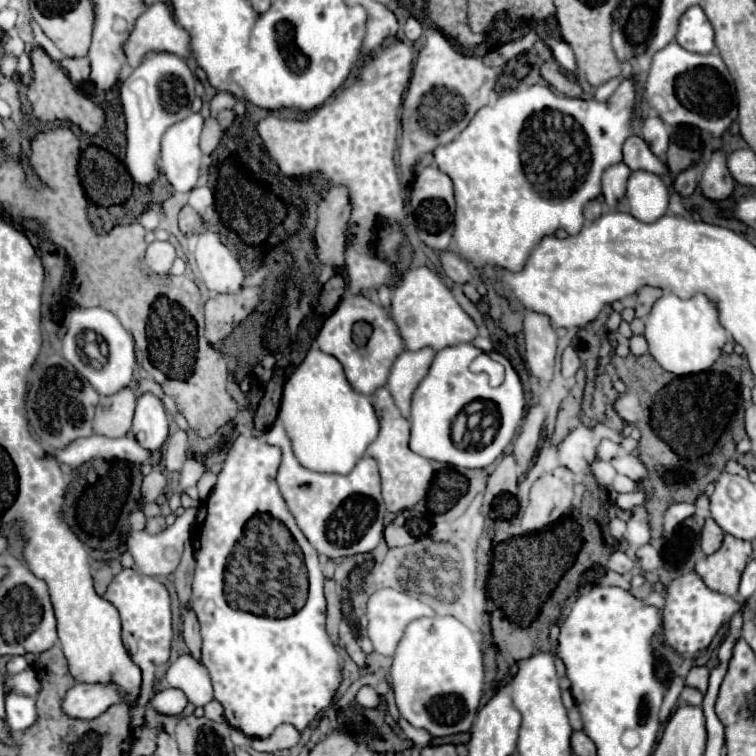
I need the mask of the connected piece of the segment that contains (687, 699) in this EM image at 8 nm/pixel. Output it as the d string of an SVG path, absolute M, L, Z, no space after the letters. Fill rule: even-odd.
M683 687L683 691L681 691L681 697L679 697L683 703L687 703L687 705L695 705L695 707L701 707L701 701L703 701L703 695L697 691L697 689L693 689L693 687Z

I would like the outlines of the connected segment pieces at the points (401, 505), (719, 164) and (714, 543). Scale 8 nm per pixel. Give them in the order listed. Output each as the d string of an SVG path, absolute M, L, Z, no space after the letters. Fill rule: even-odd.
M381 387L381 389L375 391L371 403L373 403L373 409L379 417L379 435L369 445L367 455L373 457L379 465L381 491L383 491L383 501L387 505L387 511L389 513L399 513L403 509L413 507L415 503L419 503L425 497L427 487L429 487L431 477L433 477L433 467L431 467L427 457L421 457L421 455L417 455L409 449L409 429L411 429L411 425L409 425L407 419L401 417L399 409L393 403L391 393L385 387Z
M715 151L709 165L705 165L699 189L711 201L723 201L723 199L731 197L731 193L735 189L735 181L725 165L723 151Z
M709 517L705 519L705 525L703 525L703 533L701 533L701 549L705 555L711 555L715 553L719 547L721 547L721 541L723 541L725 533L721 531L721 527Z

